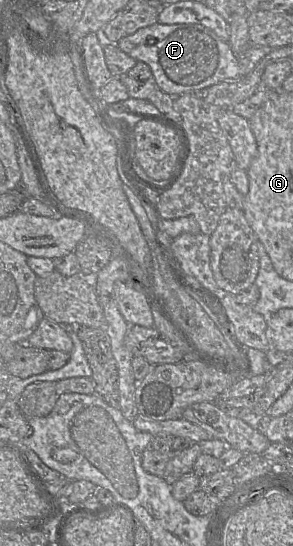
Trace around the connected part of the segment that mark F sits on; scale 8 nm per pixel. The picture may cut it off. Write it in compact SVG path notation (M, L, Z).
M158 22L122 38L117 45L136 61L148 64L158 87L172 97L210 87L224 80L241 78L252 71L255 65L269 52L268 48L250 44L245 53L236 56L231 50L229 42L222 40L213 31L200 24L190 23L168 25Z

